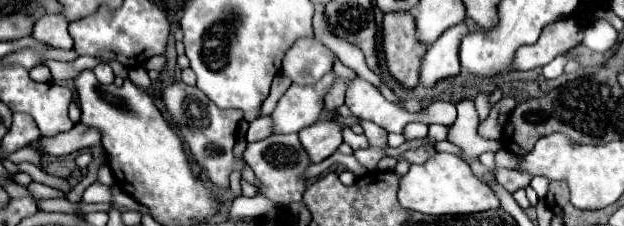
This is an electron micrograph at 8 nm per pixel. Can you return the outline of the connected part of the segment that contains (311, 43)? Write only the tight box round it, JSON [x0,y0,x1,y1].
[282,38,334,84]

